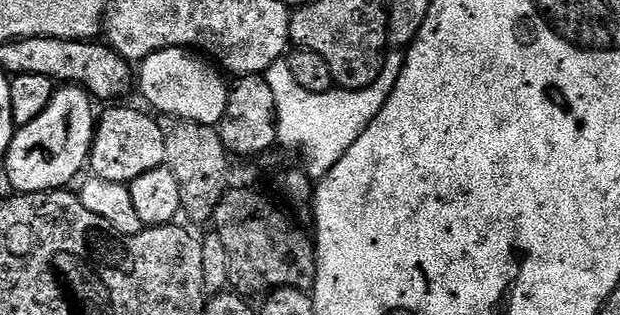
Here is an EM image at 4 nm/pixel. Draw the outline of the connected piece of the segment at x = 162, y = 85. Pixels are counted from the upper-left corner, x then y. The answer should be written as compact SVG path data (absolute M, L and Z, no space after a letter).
M188 48L161 49L140 62L139 89L141 85L141 93L150 105L148 108L166 113L166 118L182 117L188 121L217 127L227 111L230 90L227 81L225 85L221 76L222 70L216 64Z

